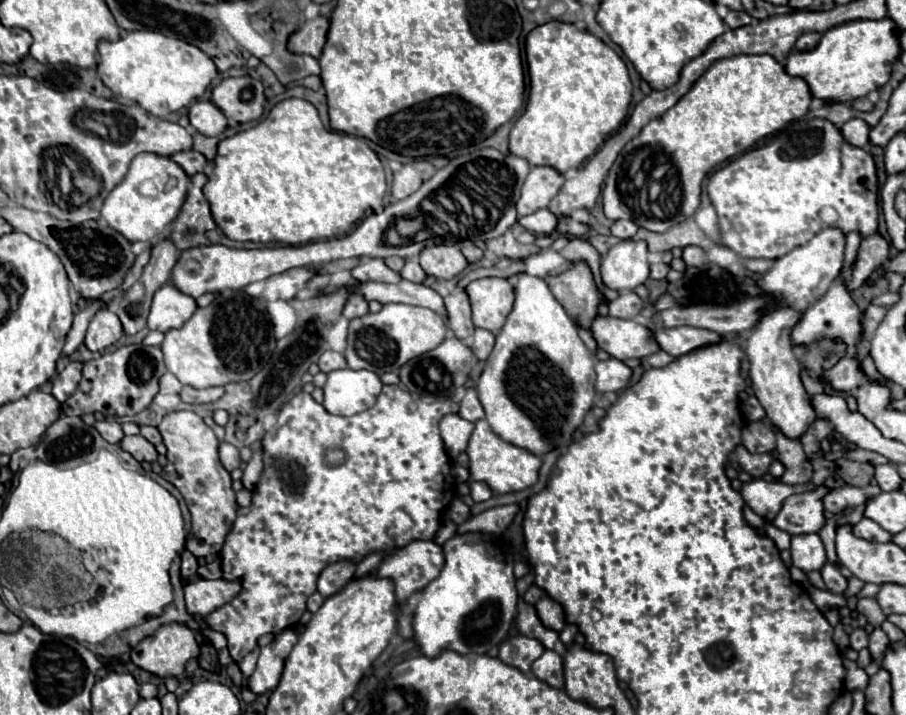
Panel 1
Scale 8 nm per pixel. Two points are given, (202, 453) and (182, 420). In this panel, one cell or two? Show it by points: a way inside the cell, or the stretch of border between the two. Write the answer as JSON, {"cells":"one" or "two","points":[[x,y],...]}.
{"cells":"one","points":[[194,438]]}

